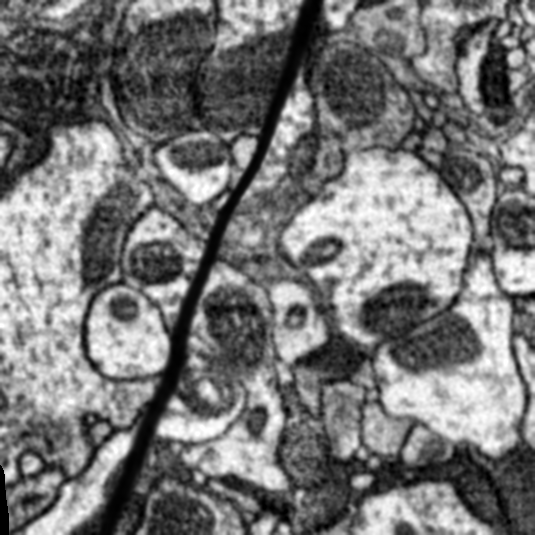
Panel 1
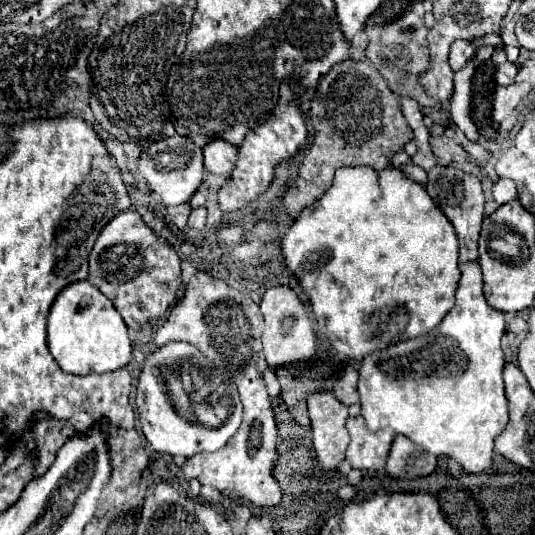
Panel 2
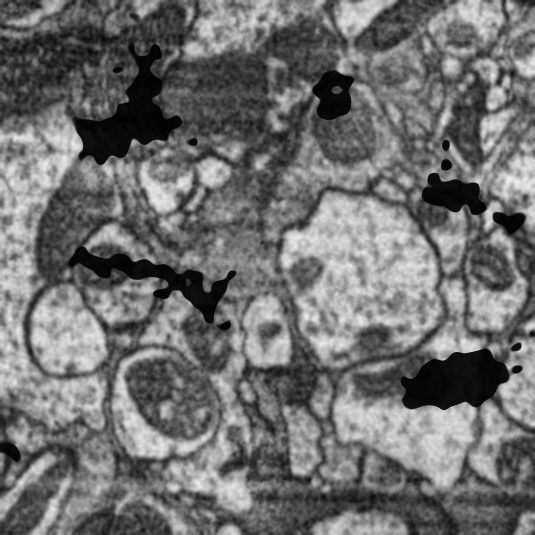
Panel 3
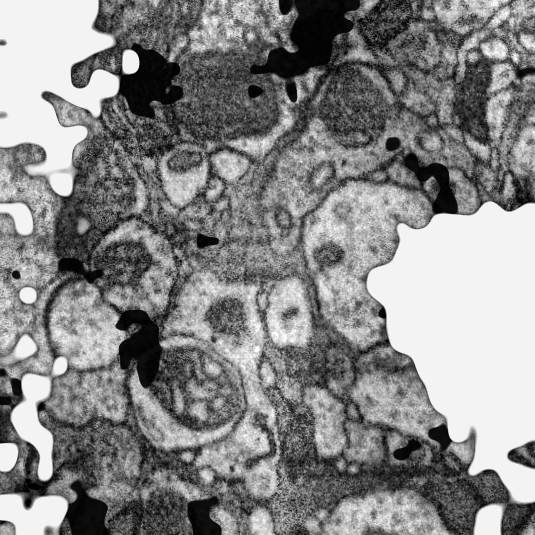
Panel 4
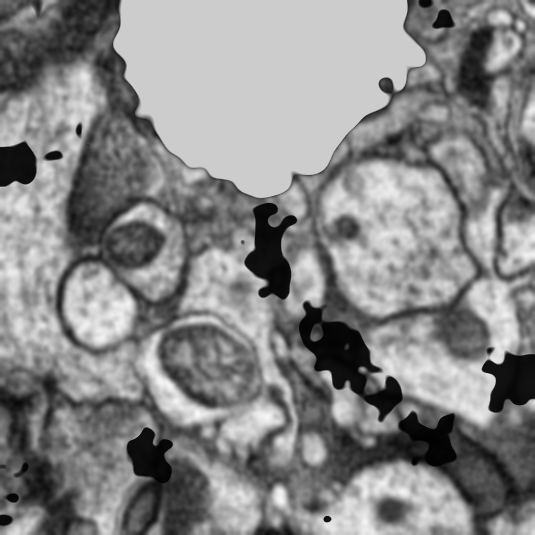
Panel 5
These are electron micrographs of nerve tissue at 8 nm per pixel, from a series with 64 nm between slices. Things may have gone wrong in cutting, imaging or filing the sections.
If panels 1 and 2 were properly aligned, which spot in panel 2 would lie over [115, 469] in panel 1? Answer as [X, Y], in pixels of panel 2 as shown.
[70, 466]

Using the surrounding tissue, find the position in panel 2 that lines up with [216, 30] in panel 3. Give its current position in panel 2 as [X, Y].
[221, 20]

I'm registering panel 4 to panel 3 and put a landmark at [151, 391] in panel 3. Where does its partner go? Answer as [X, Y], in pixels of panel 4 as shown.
[174, 384]

